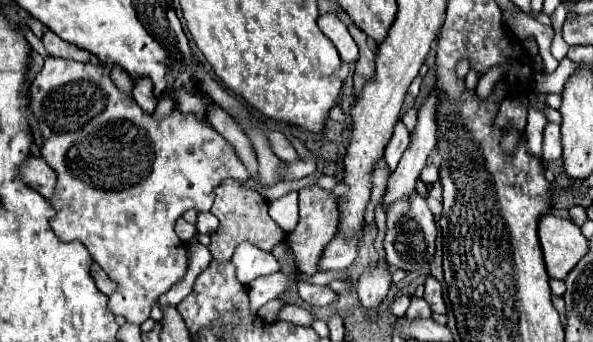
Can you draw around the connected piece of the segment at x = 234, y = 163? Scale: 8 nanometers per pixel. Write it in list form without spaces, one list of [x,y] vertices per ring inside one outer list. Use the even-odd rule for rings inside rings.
[[[48,56],[32,80],[30,98],[32,114],[40,122],[44,138],[42,156],[58,174],[58,194],[50,200],[58,214],[50,220],[50,226],[60,240],[82,242],[94,262],[118,282],[120,288],[108,302],[110,310],[122,314],[128,322],[142,324],[148,320],[158,296],[168,292],[186,272],[186,244],[176,236],[174,222],[186,210],[210,210],[214,188],[222,180],[248,180],[250,176],[234,154],[234,148],[210,122],[182,116],[176,108],[168,118],[156,122],[114,86],[110,68],[102,64],[80,64]]]

